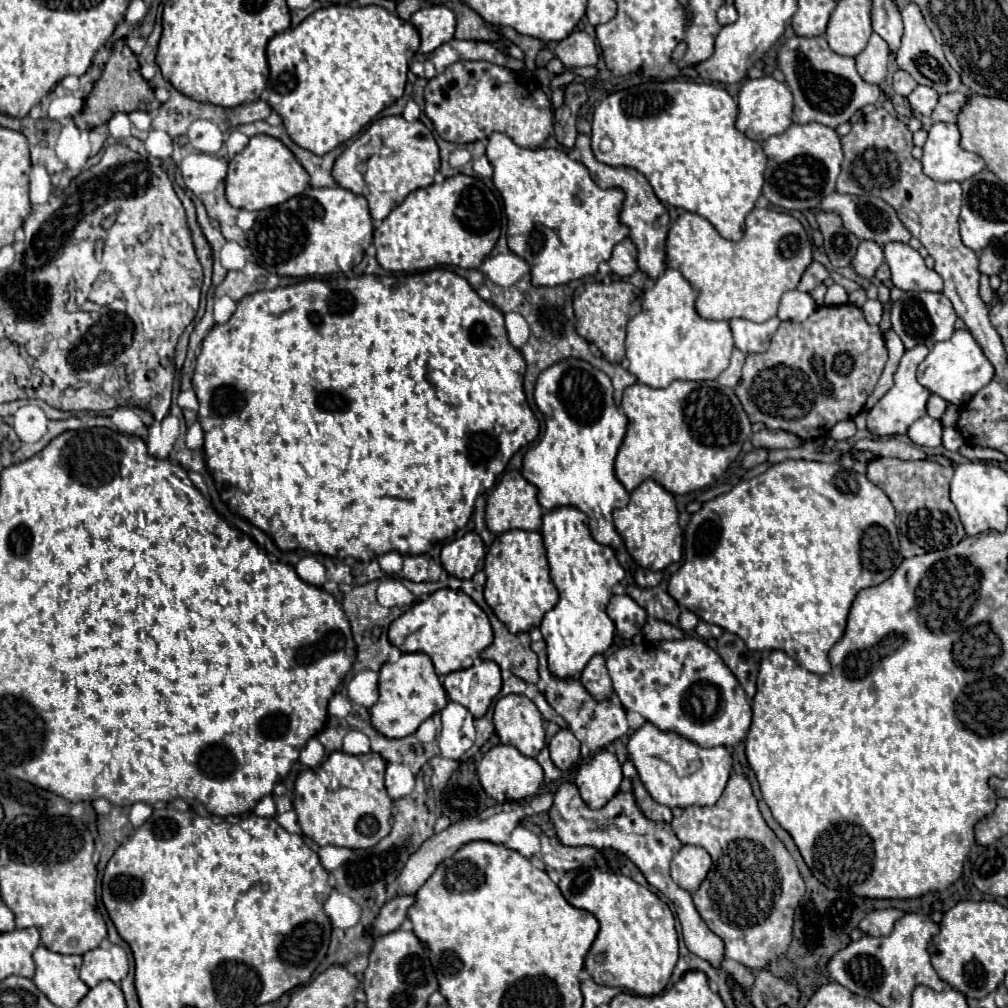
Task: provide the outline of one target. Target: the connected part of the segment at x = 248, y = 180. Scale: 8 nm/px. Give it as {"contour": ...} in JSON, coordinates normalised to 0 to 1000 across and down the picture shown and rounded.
{"contour":[[[253,134],[247,138],[245,146],[227,160],[227,172],[223,176],[223,195],[235,207],[259,209],[301,191],[305,184],[305,170],[301,170],[299,162],[277,138],[267,134]]]}

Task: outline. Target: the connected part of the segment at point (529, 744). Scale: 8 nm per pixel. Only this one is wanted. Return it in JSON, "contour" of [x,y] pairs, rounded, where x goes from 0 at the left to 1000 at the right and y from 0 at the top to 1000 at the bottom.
{"contour":[[[501,689],[491,697],[491,725],[501,739],[513,741],[523,751],[533,751],[541,741],[541,717],[531,701],[519,689]]]}

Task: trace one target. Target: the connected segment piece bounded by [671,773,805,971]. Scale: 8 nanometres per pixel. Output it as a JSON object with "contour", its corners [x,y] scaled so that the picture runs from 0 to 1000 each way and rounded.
{"contour":[[[727,767],[707,801],[682,801],[666,820],[678,838],[693,838],[707,852],[705,864],[688,886],[688,896],[701,920],[719,934],[719,949],[753,963],[777,947],[785,936],[787,902],[799,886],[799,876],[783,844],[757,814],[743,775]]]}

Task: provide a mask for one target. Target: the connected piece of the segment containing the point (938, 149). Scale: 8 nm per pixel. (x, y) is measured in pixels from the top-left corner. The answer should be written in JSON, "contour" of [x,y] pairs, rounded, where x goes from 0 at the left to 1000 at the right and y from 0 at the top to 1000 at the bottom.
{"contour":[[[928,122],[916,144],[916,170],[928,180],[955,182],[977,168],[977,160],[951,144],[949,124]]]}

